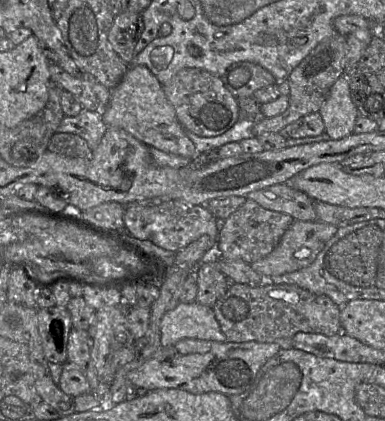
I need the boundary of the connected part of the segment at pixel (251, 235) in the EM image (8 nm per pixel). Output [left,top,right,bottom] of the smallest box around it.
[215,198,294,264]

